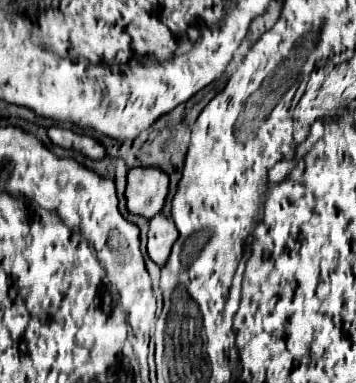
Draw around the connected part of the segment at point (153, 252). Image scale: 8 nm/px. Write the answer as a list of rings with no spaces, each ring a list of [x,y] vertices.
[[[157,215],[149,221],[149,243],[147,253],[153,263],[163,267],[169,259],[169,251],[177,239],[177,229],[173,219],[165,215]]]

